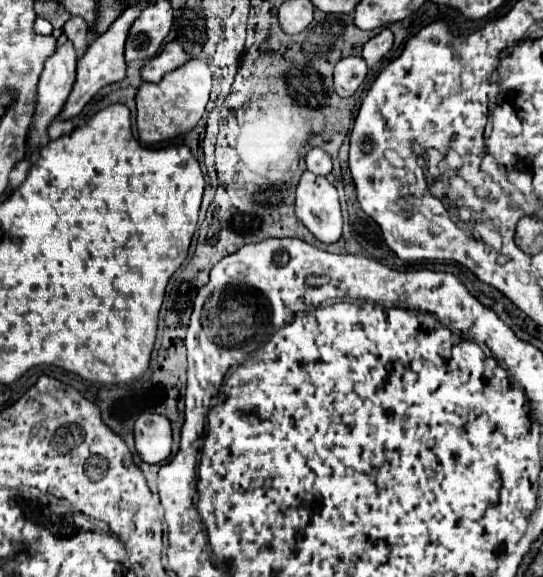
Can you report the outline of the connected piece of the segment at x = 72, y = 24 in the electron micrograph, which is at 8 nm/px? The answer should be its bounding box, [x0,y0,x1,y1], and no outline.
[63,16,89,54]

